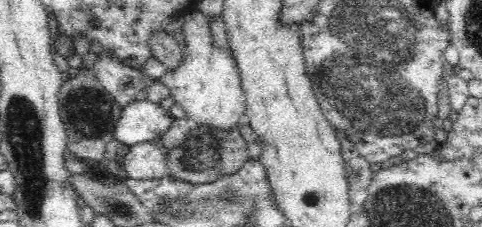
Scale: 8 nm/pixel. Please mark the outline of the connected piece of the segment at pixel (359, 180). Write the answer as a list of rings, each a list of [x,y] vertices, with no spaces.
[[[335,129],[335,134],[341,143],[341,154],[347,171],[349,198],[353,208],[357,208],[368,195],[368,185],[374,172],[370,168],[370,163],[358,153],[355,143],[348,139],[346,133]]]

